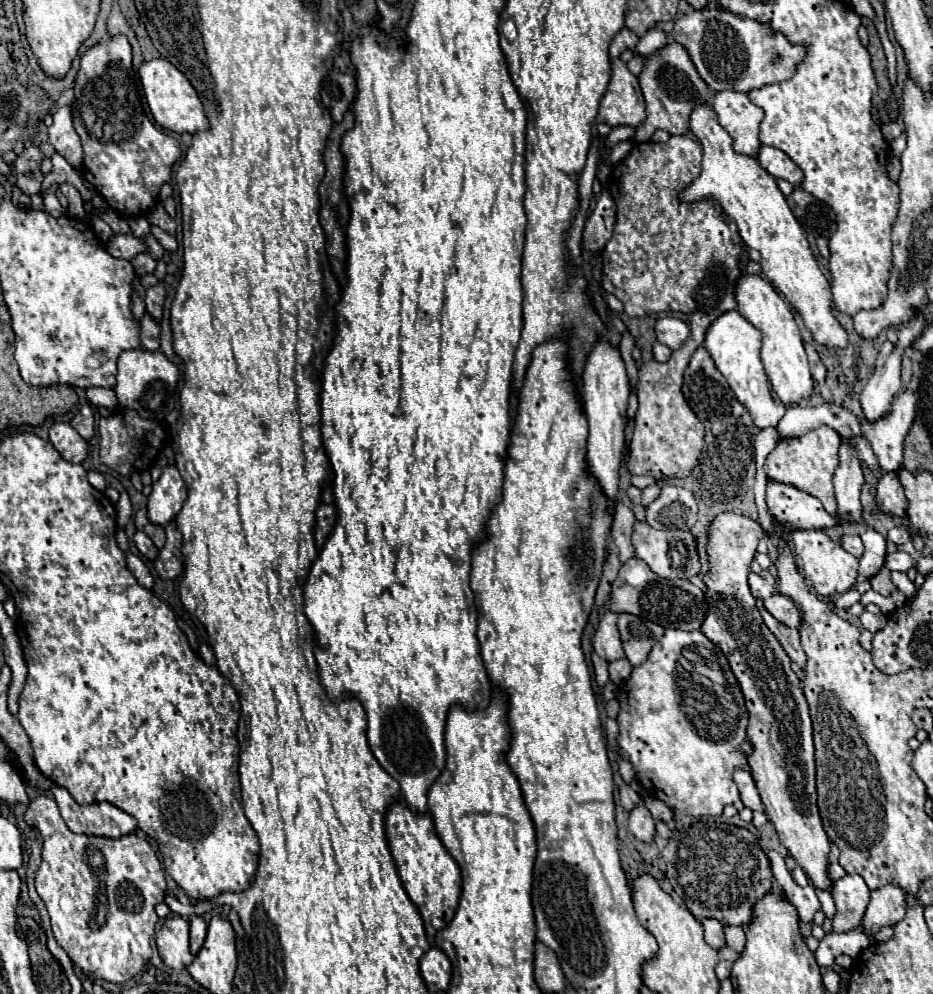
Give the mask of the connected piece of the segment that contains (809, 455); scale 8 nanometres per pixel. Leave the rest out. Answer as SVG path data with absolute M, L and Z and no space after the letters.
M827 425L813 429L813 431L805 433L803 437L781 439L777 443L775 451L765 461L765 473L767 473L767 477L771 477L775 481L795 485L797 489L817 497L823 503L825 511L829 511L829 515L836 515L837 502L831 479L833 479L833 473L839 463L839 455L837 455L839 445L841 445L841 437L837 435L837 431L833 431Z

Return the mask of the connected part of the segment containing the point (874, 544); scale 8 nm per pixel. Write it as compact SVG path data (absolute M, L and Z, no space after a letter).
M867 530L860 536L863 539L865 553L861 557L861 565L859 565L859 573L863 577L873 577L875 573L879 573L879 569L883 567L886 559L886 538L875 530Z

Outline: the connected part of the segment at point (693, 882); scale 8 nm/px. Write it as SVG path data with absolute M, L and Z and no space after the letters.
M695 821L687 829L679 829L661 851L665 861L665 877L671 881L673 891L685 901L687 909L697 917L713 917L723 925L747 925L751 921L751 909L757 899L773 887L773 873L765 851L757 839L741 827L719 821Z

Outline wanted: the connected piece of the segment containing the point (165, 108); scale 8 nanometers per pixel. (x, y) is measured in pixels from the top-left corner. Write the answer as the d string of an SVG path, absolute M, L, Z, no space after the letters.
M151 59L145 61L139 67L139 77L141 77L141 85L143 85L143 93L147 97L149 109L153 113L153 119L169 131L175 133L195 133L195 131L205 131L209 129L209 121L203 113L203 103L197 97L197 91L191 87L191 83L187 81L187 77L169 61L165 59Z

